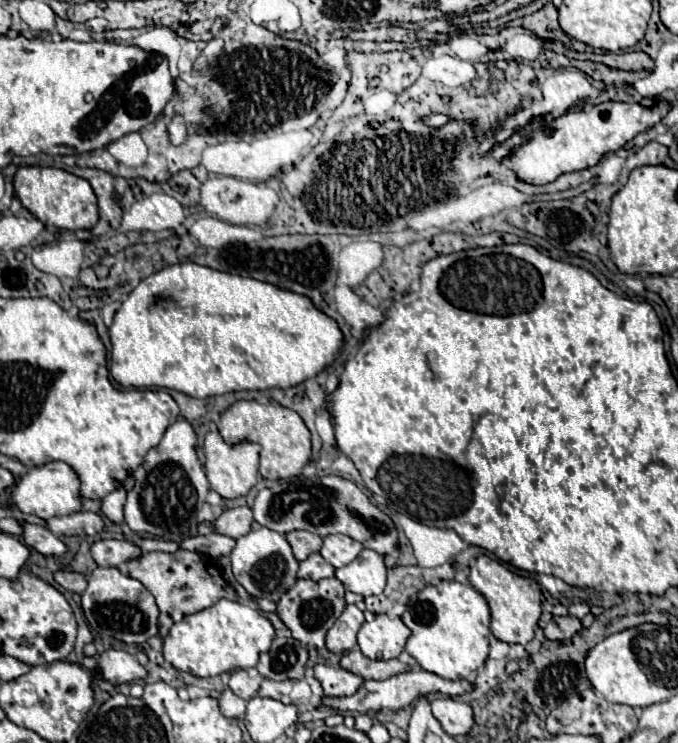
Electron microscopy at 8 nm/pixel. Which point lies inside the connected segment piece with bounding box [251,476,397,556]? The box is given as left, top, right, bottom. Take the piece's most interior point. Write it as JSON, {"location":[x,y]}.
{"location":[330,505]}

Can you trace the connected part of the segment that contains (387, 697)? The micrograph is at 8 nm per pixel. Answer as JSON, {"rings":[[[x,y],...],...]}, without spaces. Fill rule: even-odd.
{"rings":[[[409,670],[409,672],[401,672],[401,674],[395,674],[387,680],[365,680],[359,690],[351,696],[341,696],[341,698],[331,698],[331,696],[323,696],[321,698],[321,704],[325,708],[331,708],[331,710],[341,710],[341,712],[377,712],[377,710],[401,710],[401,708],[407,708],[411,706],[413,700],[417,700],[419,696],[425,696],[425,694],[431,694],[431,692],[443,692],[443,694],[449,694],[449,696],[457,696],[457,694],[463,694],[463,692],[469,692],[473,690],[473,684],[467,682],[467,680],[445,680],[433,672],[427,672],[427,670]]]}

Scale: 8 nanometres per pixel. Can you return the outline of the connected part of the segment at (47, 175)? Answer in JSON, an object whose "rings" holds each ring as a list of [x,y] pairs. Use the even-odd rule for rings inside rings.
{"rings":[[[23,166],[17,170],[13,184],[21,204],[45,226],[55,226],[61,230],[91,230],[99,220],[97,198],[91,184],[67,170]]]}

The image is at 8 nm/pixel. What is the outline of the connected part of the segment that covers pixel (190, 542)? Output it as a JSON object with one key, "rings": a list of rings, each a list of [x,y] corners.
{"rings":[[[211,532],[207,536],[187,536],[179,542],[179,548],[185,548],[185,550],[191,550],[191,552],[199,552],[207,558],[219,558],[219,556],[229,556],[231,554],[231,548],[235,546],[235,540],[233,538],[227,538],[227,536],[219,536],[217,532]]]}

